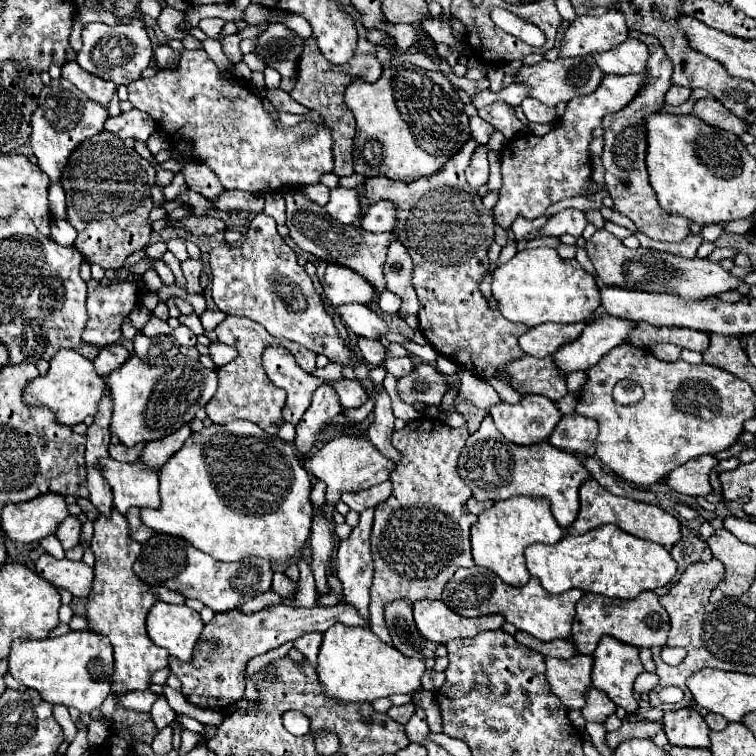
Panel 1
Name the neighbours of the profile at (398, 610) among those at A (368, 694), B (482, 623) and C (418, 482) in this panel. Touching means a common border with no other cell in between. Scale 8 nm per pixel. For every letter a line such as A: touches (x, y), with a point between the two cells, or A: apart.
A: touches (405, 654)
B: touches (417, 630)
C: touches (385, 620)

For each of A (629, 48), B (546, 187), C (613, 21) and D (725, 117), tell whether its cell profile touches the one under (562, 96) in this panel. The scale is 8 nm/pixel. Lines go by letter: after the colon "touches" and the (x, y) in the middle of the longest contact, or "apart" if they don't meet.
A: touches (597, 65)
B: touches (586, 94)
C: touches (575, 56)
D: apart

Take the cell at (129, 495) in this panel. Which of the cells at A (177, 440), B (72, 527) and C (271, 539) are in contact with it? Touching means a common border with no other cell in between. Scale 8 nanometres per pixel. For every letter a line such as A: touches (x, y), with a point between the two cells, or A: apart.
A: touches (147, 466)
B: apart
C: touches (158, 494)

